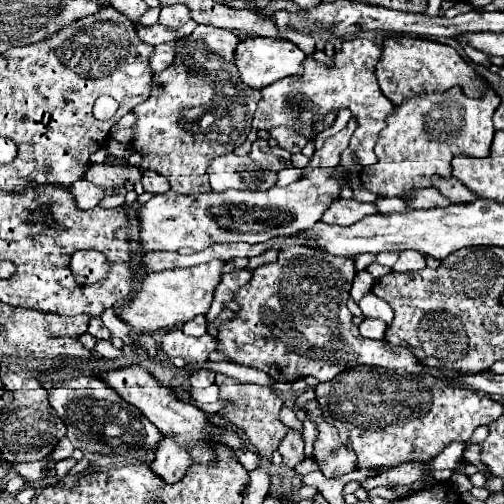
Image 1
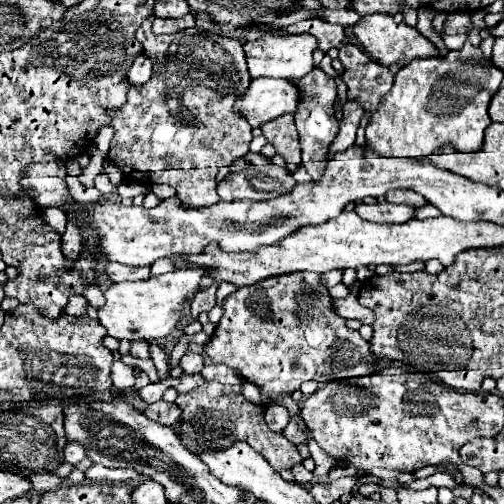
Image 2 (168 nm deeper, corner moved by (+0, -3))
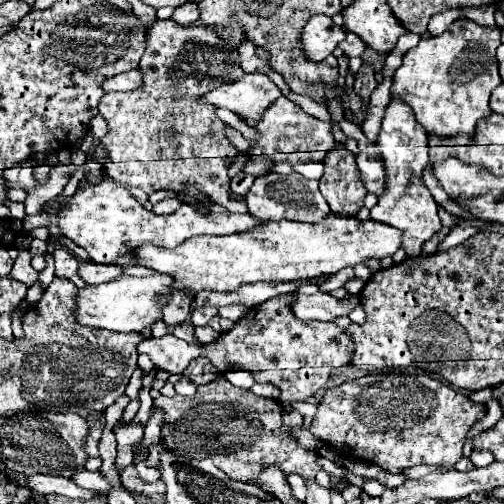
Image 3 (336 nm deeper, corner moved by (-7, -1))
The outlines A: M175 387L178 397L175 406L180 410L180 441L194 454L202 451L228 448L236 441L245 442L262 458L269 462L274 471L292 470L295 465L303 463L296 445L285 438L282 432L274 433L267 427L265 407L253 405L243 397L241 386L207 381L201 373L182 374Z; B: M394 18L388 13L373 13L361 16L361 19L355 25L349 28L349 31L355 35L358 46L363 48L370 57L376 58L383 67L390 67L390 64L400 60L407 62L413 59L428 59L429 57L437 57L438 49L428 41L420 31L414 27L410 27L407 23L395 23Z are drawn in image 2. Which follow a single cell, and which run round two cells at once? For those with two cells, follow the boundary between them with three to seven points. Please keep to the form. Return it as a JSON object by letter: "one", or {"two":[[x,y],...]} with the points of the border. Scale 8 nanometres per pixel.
{"A":{"two":[[206,381],[189,392],[178,395]]},"B":"one"}

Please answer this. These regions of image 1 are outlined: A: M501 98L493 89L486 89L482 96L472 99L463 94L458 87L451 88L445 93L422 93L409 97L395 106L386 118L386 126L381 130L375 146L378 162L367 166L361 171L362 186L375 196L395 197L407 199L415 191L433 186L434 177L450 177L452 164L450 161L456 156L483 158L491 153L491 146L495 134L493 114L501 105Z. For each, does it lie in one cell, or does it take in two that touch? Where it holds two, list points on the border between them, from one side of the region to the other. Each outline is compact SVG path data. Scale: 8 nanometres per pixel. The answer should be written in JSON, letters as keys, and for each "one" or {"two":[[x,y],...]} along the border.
{"A":"one"}

